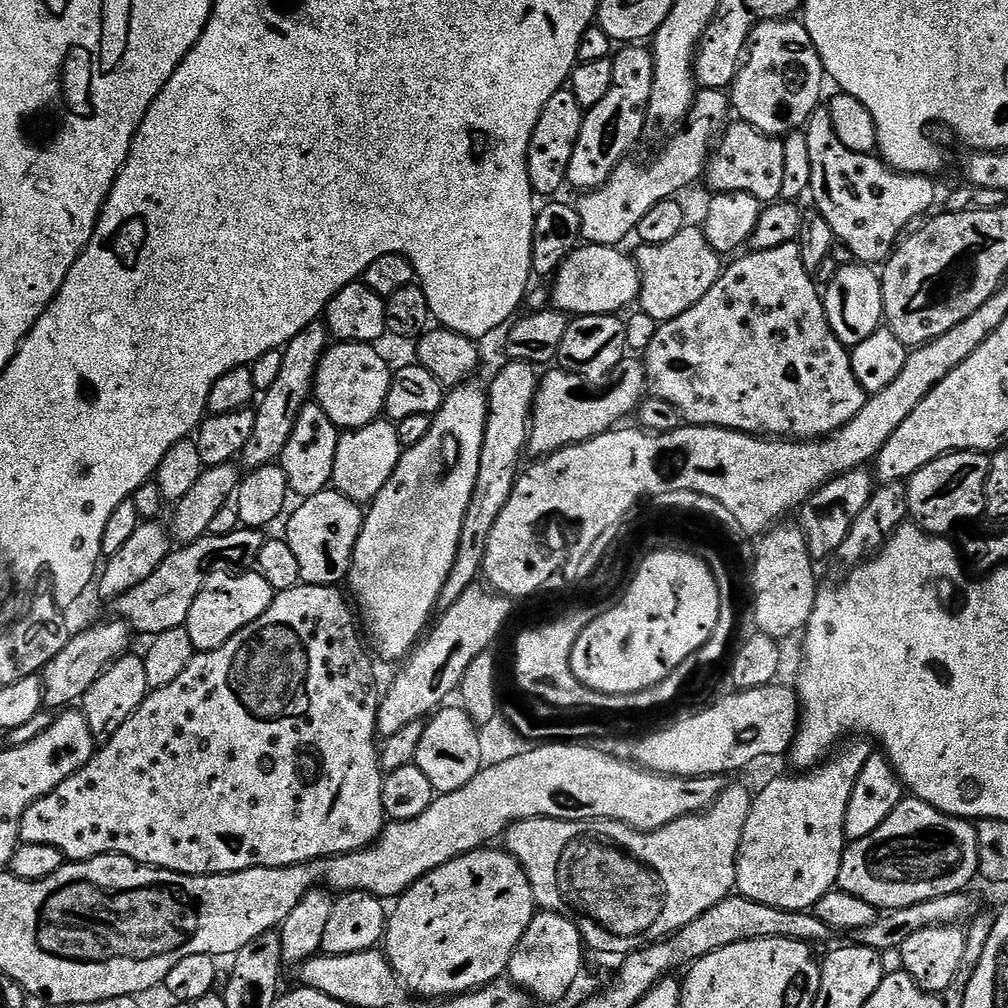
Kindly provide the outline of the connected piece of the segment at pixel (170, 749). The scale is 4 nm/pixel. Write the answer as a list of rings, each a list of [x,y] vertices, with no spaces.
[[[301,582],[296,588],[275,593],[272,597],[272,604],[266,610],[266,614],[262,614],[262,618],[254,618],[254,622],[250,622],[250,626],[238,630],[238,634],[234,634],[234,638],[230,638],[218,650],[197,652],[192,657],[190,666],[186,666],[186,670],[182,670],[182,674],[178,674],[178,678],[174,682],[170,682],[170,686],[149,691],[148,696],[142,702],[142,706],[138,706],[138,710],[134,710],[134,714],[130,718],[126,718],[126,722],[122,722],[122,730],[118,730],[118,734],[114,734],[114,738],[110,738],[99,750],[93,752],[90,762],[86,762],[86,766],[82,766],[74,774],[70,774],[70,778],[66,778],[66,782],[62,782],[50,794],[38,798],[30,805],[26,814],[22,814],[20,844],[54,846],[68,862],[115,854],[137,860],[140,864],[148,864],[151,868],[165,868],[171,872],[181,872],[187,876],[227,876],[230,872],[241,872],[247,868],[288,868],[291,864],[306,864],[310,860],[322,860],[329,856],[341,856],[344,852],[357,852],[363,848],[373,847],[377,838],[384,833],[386,823],[384,803],[382,802],[385,773],[380,767],[378,733],[376,730],[376,712],[380,709],[382,688],[376,685],[376,668],[372,665],[373,657],[362,639],[361,629],[360,632],[356,629],[356,624],[358,625],[357,617],[354,615],[350,604],[350,609],[348,609],[348,604],[344,601],[344,596],[339,592],[340,590],[336,586]]]

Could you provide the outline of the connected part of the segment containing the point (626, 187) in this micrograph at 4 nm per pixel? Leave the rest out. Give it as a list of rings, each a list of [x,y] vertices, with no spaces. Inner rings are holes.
[[[700,88],[696,94],[696,101],[693,102],[688,118],[682,127],[675,133],[672,144],[664,148],[664,153],[657,158],[653,164],[635,164],[632,158],[625,158],[622,163],[610,174],[608,181],[600,188],[594,188],[583,193],[584,196],[578,201],[578,209],[581,216],[581,237],[590,244],[610,244],[613,246],[623,245],[623,240],[635,233],[638,222],[646,218],[646,214],[658,202],[679,197],[679,192],[684,192],[696,179],[705,175],[708,158],[713,151],[714,145],[719,137],[724,135],[725,128],[730,123],[730,96],[722,88]]]

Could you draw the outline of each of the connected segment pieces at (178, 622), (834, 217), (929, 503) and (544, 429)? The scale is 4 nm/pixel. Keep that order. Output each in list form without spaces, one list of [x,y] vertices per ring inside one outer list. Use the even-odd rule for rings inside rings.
[[[241,526],[225,536],[207,535],[195,540],[193,544],[177,547],[168,553],[162,566],[158,566],[158,570],[154,570],[154,574],[150,574],[146,582],[138,582],[134,590],[126,590],[126,594],[116,597],[115,615],[139,635],[141,632],[145,638],[157,636],[166,630],[185,627],[190,606],[194,606],[194,598],[198,598],[209,576],[215,572],[251,569],[256,563],[256,555],[262,550],[265,539],[263,531]]]
[[[821,106],[816,108],[803,131],[806,134],[806,142],[810,145],[810,182],[812,183],[810,197],[812,196],[813,200],[811,203],[817,212],[820,212],[822,218],[829,223],[830,230],[833,231],[835,239],[851,250],[859,263],[869,266],[883,265],[888,257],[892,255],[898,241],[905,235],[906,229],[904,229],[904,227],[906,227],[911,220],[917,219],[916,221],[919,221],[921,219],[919,216],[922,215],[923,212],[929,211],[928,213],[931,213],[933,211],[931,208],[932,203],[936,200],[935,183],[937,181],[930,176],[915,176],[909,172],[896,172],[893,168],[888,167],[888,165],[880,159],[879,155],[873,154],[867,156],[866,154],[854,154],[854,150],[846,150],[846,146],[842,146],[842,142],[838,139],[838,134],[834,134],[834,122],[830,122],[830,114],[828,113],[827,107]]]
[[[949,452],[948,455],[939,456],[934,462],[918,469],[907,481],[908,514],[916,527],[931,535],[943,537],[955,524],[960,524],[963,520],[972,520],[975,516],[983,517],[988,462],[989,457],[982,452]]]
[[[625,358],[611,381],[612,388],[597,396],[584,396],[584,377],[566,372],[559,366],[548,371],[552,370],[540,376],[540,386],[532,407],[527,451],[531,455],[533,452],[536,458],[551,456],[553,452],[561,452],[572,444],[581,444],[604,432],[613,431],[621,422],[627,421],[624,419],[631,412],[633,415],[639,409],[648,392],[648,375],[644,372],[643,363],[636,358]]]

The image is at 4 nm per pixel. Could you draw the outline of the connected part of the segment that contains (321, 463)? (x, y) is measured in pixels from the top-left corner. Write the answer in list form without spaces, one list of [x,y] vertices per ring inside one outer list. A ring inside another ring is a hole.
[[[314,402],[306,403],[298,414],[298,422],[294,422],[294,430],[290,430],[290,440],[282,450],[279,466],[288,479],[288,491],[293,497],[307,498],[325,491],[331,485],[334,474],[334,454],[338,450],[338,442],[342,435],[330,418],[326,418],[326,410]]]

